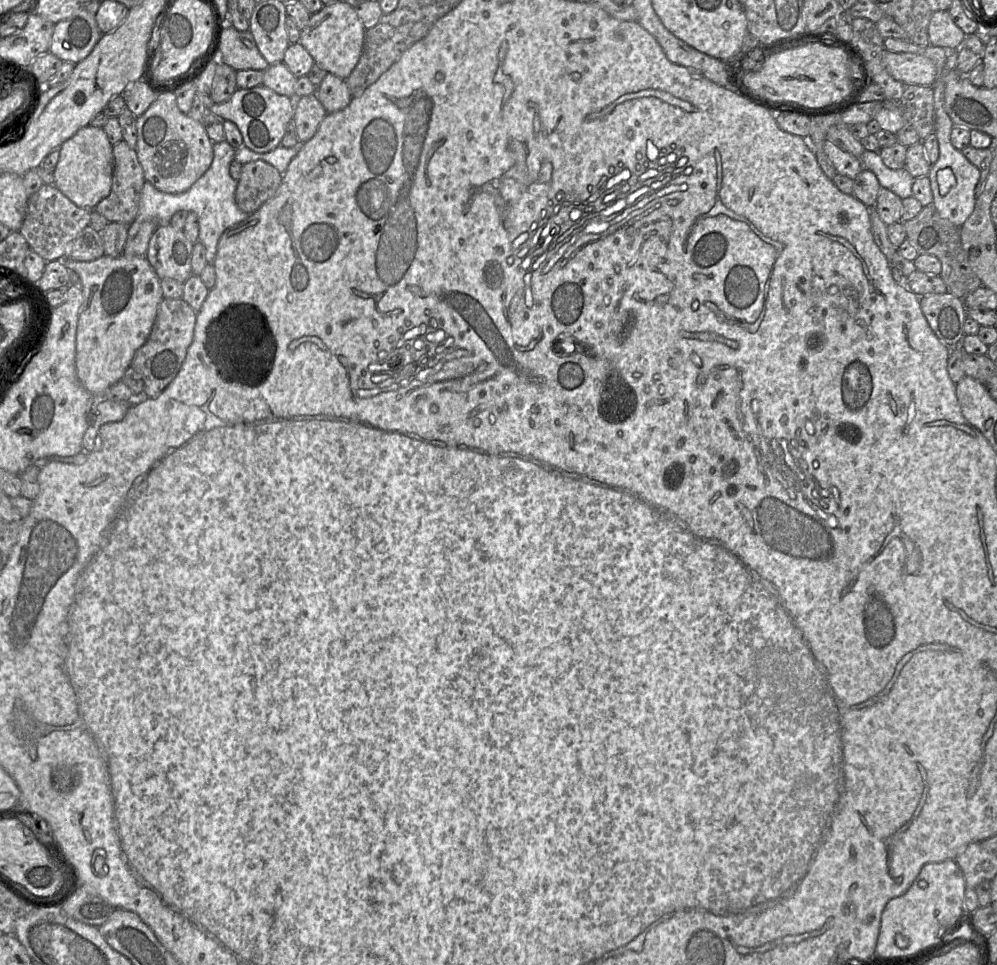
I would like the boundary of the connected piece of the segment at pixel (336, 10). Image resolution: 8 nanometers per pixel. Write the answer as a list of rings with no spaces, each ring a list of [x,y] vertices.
[[[336,1],[311,14],[307,26],[301,30],[299,43],[314,62],[327,73],[347,79],[357,65],[364,47],[366,29],[355,8],[344,1]]]

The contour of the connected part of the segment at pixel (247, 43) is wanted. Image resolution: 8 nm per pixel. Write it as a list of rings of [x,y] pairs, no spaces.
[[[225,23],[220,28],[217,59],[235,71],[265,71],[270,66],[258,50],[250,31],[239,31]]]

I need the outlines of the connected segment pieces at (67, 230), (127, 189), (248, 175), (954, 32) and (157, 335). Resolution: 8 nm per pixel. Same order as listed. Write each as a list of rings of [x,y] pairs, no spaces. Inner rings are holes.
[[[44,184],[29,197],[27,212],[19,232],[30,249],[46,262],[67,258],[71,243],[90,224],[91,211],[75,205],[54,184]]]
[[[124,141],[113,146],[114,169],[109,195],[94,210],[109,222],[129,226],[136,219],[140,195],[145,183],[135,149]]]
[[[256,160],[242,165],[235,201],[248,214],[254,213],[272,198],[282,182],[282,174],[271,164]]]
[[[948,11],[932,13],[928,25],[929,43],[944,49],[958,49],[964,41],[965,33],[953,22]]]
[[[163,298],[147,341],[135,353],[131,362],[144,382],[144,395],[157,398],[178,374],[193,341],[197,313],[183,298]]]

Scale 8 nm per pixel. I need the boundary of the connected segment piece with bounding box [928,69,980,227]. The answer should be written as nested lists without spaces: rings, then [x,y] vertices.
[[[944,69],[942,74],[935,80],[932,88],[934,99],[934,133],[939,144],[939,157],[931,165],[928,174],[933,194],[933,205],[942,218],[949,220],[957,227],[961,227],[974,210],[976,202],[975,188],[980,178],[980,171],[951,143],[950,135],[954,124],[945,111],[944,106]]]

